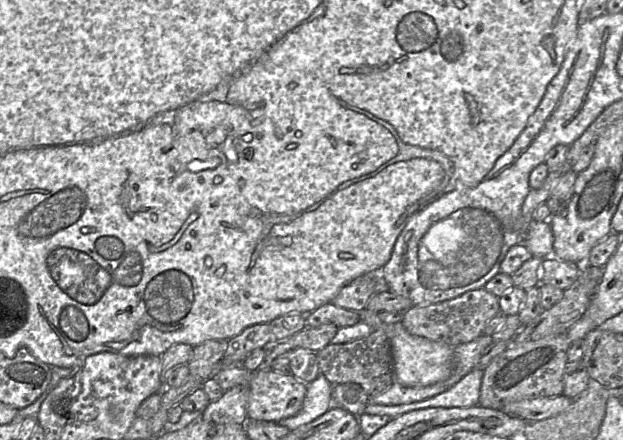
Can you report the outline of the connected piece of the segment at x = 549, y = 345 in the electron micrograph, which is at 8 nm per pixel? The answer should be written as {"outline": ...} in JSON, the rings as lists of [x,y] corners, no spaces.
{"outline":[[[563,333],[526,341],[499,354],[484,369],[479,406],[500,411],[507,403],[562,395],[570,345]]]}

